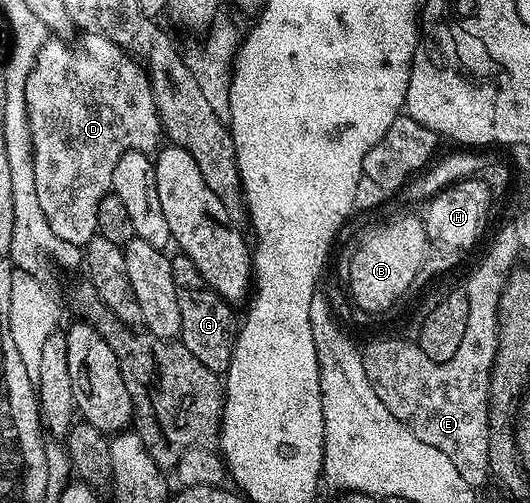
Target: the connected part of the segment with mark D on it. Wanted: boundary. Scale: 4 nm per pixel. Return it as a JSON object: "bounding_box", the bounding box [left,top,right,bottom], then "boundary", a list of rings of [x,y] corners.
{"bounding_box":[27,32,163,247],"boundary":[[[84,32],[79,43],[69,44],[68,40],[61,37],[51,37],[40,50],[39,57],[32,67],[31,73],[27,79],[27,97],[28,121],[32,135],[33,164],[35,165],[36,193],[39,196],[40,208],[43,209],[44,216],[47,217],[48,225],[51,231],[55,233],[60,240],[67,244],[75,244],[84,247],[93,239],[98,232],[98,209],[99,202],[105,195],[110,194],[113,185],[115,165],[118,164],[119,157],[129,151],[139,151],[145,154],[152,154],[158,150],[163,139],[161,122],[158,117],[158,110],[155,109],[154,95],[151,93],[150,81],[146,68],[128,52],[115,45],[105,37],[98,34]]]}

